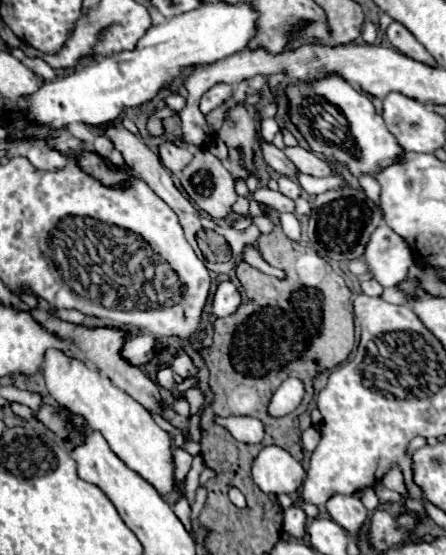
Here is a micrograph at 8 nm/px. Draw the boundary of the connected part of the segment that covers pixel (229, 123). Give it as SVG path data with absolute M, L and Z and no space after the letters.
M236 104L236 106L228 108L228 114L224 118L224 124L222 124L218 136L226 142L226 146L230 150L228 170L232 172L232 176L246 178L246 174L250 170L256 170L252 164L254 144L256 144L254 116L250 116L250 112L244 104Z

